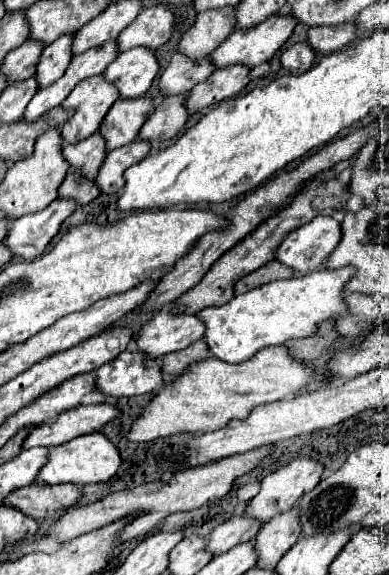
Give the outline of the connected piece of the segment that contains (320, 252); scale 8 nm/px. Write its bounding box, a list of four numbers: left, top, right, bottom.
[275,215,341,271]

